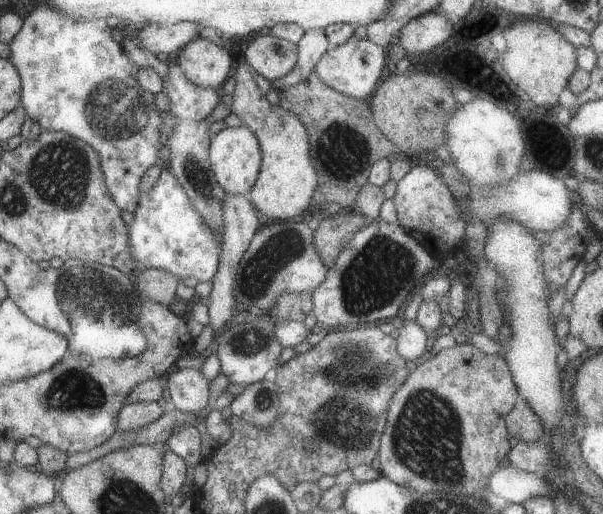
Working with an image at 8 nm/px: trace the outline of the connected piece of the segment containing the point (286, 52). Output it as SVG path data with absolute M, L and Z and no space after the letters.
M261 32L244 51L244 60L250 70L269 83L289 73L297 61L294 43Z

